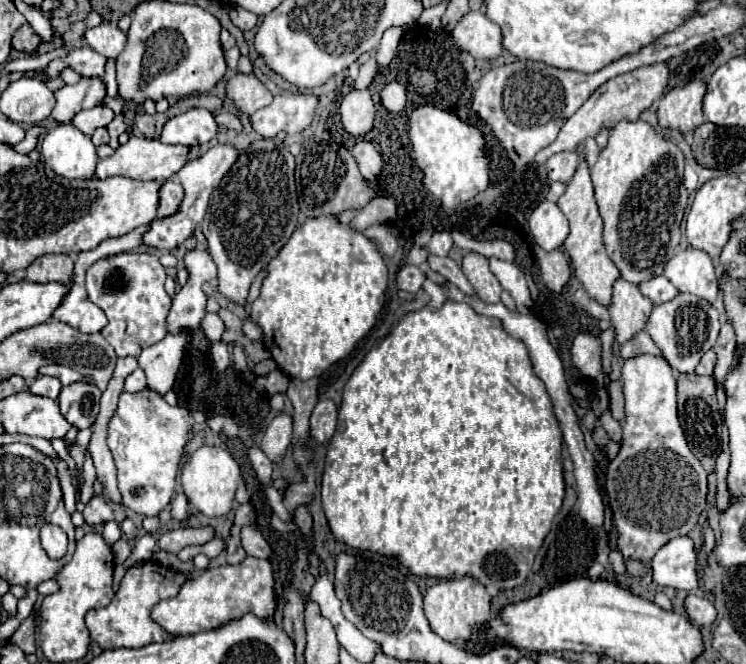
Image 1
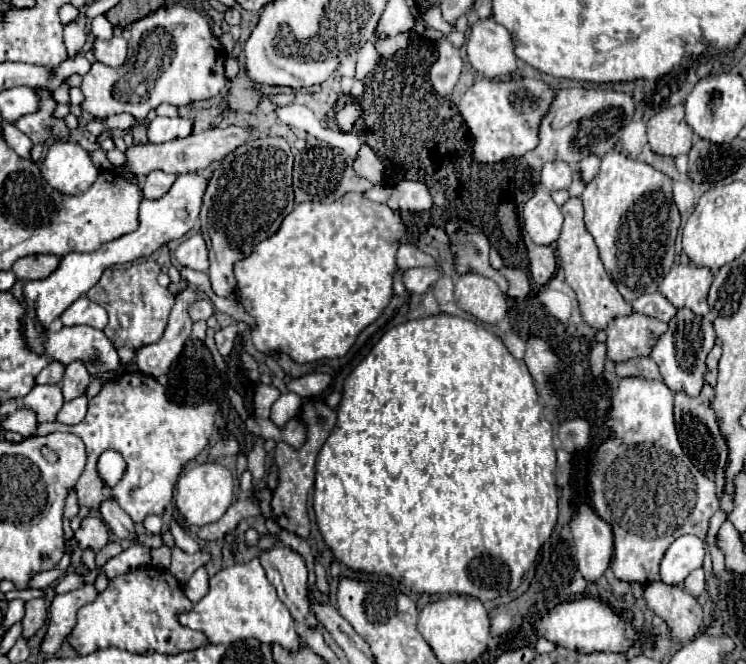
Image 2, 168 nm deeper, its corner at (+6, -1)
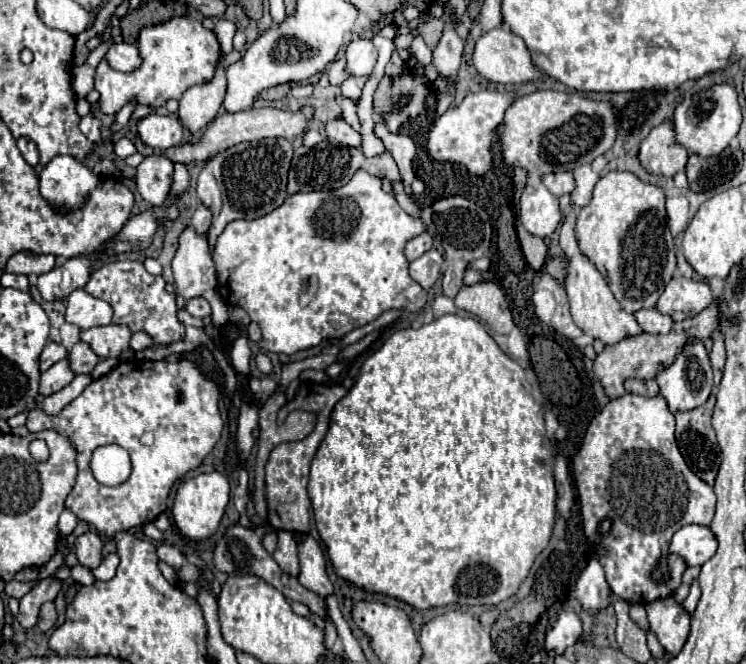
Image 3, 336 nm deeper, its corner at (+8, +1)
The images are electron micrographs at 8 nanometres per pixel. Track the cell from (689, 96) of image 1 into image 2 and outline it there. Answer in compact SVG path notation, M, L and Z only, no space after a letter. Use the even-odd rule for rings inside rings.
M683 104L665 108L659 114L655 114L647 124L647 138L655 154L669 156L669 158L687 154L691 148L693 132L685 124Z

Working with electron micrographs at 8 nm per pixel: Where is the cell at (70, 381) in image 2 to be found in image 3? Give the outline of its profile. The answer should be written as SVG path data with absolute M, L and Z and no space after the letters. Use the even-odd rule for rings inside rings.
M85 342L75 344L73 350L69 352L69 368L73 374L89 374L97 362L99 358Z

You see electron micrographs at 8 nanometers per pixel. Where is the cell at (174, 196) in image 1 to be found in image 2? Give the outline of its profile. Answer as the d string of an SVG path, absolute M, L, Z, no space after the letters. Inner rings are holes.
M149 172L149 176L145 178L145 184L143 184L143 196L145 198L161 198L171 186L173 186L173 180L177 176L173 174L167 174L167 172Z

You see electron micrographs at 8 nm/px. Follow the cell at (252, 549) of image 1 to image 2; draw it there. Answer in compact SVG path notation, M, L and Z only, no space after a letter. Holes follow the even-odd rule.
M283 546L261 552L259 558L269 582L275 586L279 600L289 608L291 616L303 626L319 626L319 620L309 610L307 564L303 556Z

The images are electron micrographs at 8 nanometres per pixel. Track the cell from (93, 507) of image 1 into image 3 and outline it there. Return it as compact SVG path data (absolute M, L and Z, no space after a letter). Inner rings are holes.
M89 530L75 538L75 554L79 558L79 564L85 568L95 568L101 562L101 548L103 542L97 532Z

